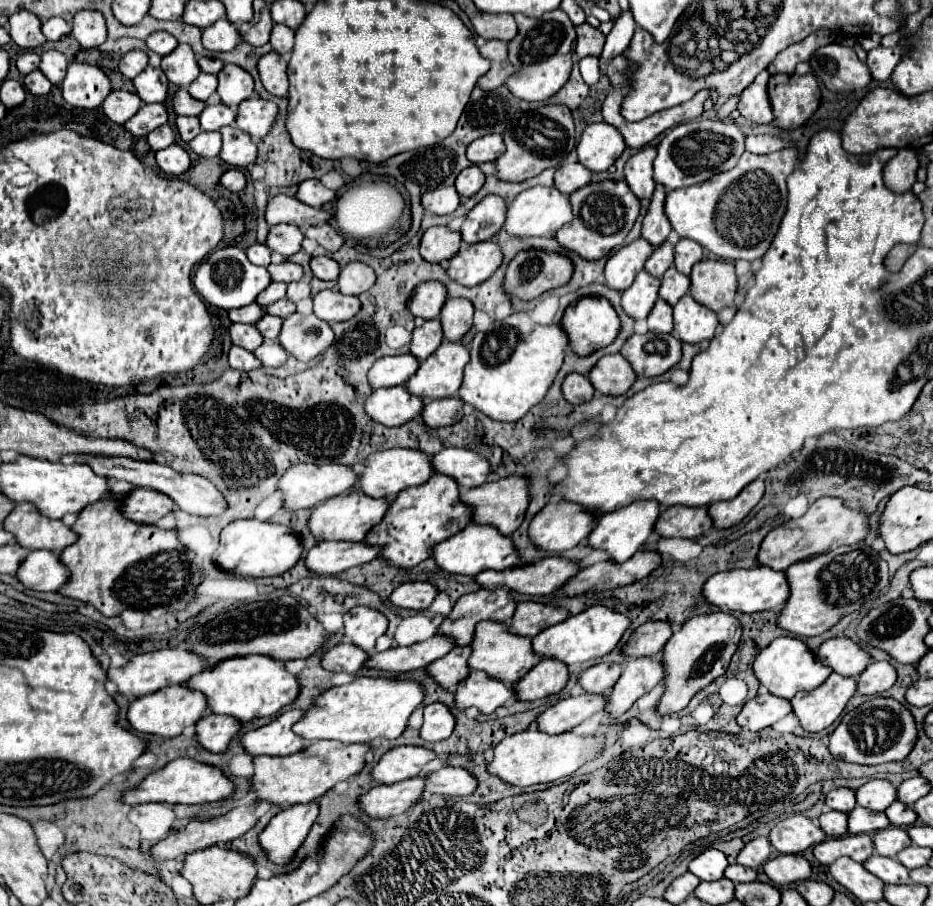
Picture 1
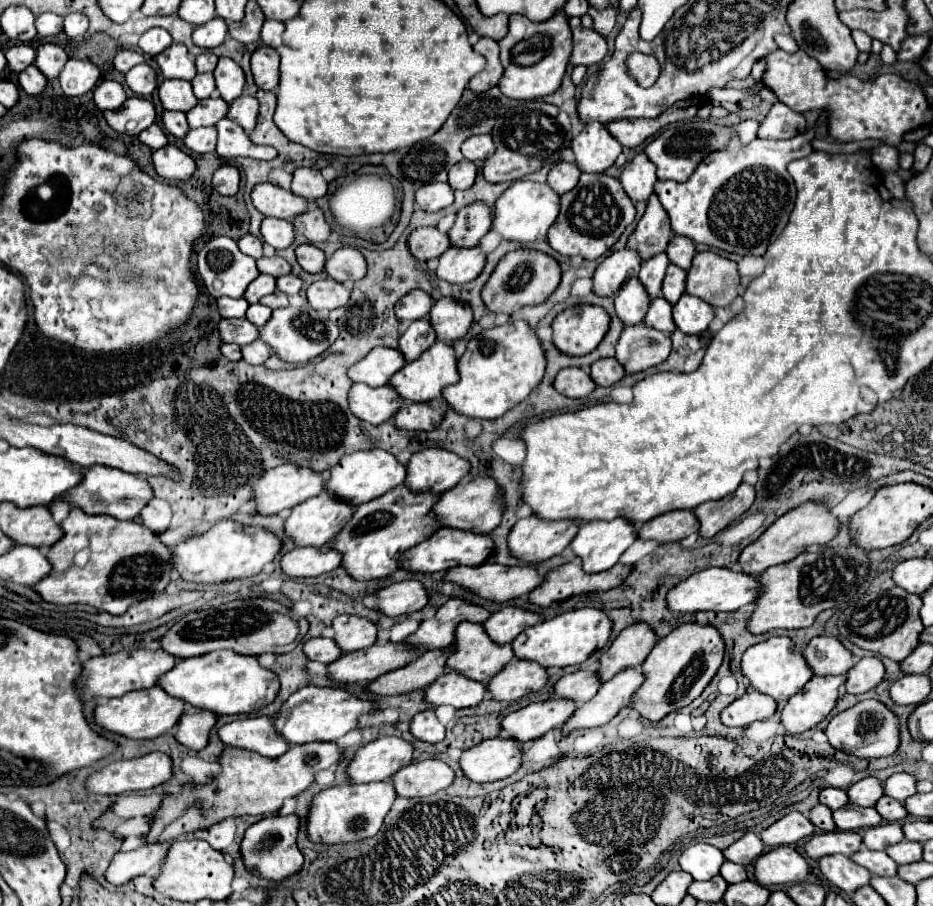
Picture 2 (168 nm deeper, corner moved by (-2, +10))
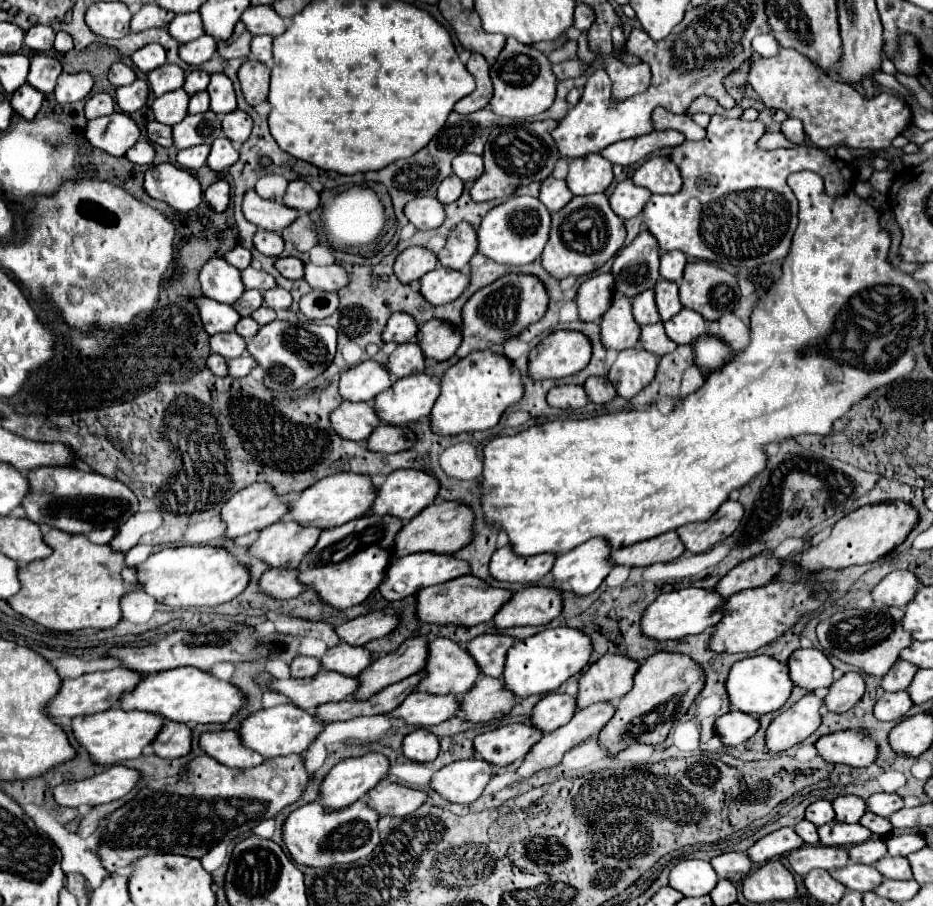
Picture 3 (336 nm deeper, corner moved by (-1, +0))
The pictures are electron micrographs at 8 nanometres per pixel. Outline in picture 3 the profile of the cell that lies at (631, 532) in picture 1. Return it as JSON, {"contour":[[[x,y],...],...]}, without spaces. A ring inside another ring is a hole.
{"contour":[[[591,539],[589,543],[559,555],[551,575],[555,585],[565,585],[577,597],[583,597],[593,593],[611,569],[613,563],[609,563],[609,547],[605,539]]]}

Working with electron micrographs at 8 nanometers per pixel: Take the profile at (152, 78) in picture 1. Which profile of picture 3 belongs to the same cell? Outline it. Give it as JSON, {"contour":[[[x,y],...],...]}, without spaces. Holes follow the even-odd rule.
{"contour":[[[137,79],[131,85],[119,87],[115,93],[115,101],[121,107],[121,111],[125,111],[127,115],[139,111],[145,103],[147,103],[147,95],[149,95],[149,87],[145,81]]]}

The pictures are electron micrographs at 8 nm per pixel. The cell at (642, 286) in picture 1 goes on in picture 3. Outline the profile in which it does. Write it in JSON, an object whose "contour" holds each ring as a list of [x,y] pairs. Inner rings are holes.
{"contour":[[[617,295],[609,311],[601,319],[601,343],[605,349],[633,349],[639,341],[639,325],[633,319],[631,303],[625,295]]]}

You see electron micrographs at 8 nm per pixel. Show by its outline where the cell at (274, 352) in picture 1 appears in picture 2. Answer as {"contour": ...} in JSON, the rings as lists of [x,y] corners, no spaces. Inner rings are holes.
{"contour":[[[256,339],[254,343],[242,347],[242,357],[250,365],[262,365],[270,355],[272,355],[272,349],[262,339]]]}

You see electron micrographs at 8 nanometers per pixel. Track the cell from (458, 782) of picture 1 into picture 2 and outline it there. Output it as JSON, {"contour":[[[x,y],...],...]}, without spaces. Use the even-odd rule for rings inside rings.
{"contour":[[[440,759],[410,763],[400,769],[392,779],[400,797],[426,797],[442,791],[454,783],[456,773]]]}

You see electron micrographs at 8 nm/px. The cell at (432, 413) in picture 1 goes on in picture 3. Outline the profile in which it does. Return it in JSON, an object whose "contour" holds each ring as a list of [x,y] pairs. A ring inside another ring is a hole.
{"contour":[[[379,425],[367,439],[367,449],[373,453],[399,453],[413,447],[415,435],[407,427]]]}

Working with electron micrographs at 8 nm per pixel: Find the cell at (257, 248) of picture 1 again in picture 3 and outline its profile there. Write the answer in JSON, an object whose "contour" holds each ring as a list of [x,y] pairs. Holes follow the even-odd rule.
{"contour":[[[235,247],[235,249],[231,249],[231,251],[225,255],[225,261],[227,261],[229,265],[233,265],[235,269],[243,271],[243,269],[247,269],[249,263],[251,263],[251,251],[249,251],[249,249],[243,249],[243,247]]]}

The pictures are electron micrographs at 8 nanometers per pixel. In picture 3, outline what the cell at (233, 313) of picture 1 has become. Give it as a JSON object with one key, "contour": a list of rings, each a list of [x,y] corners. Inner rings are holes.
{"contour":[[[199,295],[197,299],[193,299],[193,303],[197,305],[203,329],[209,335],[223,333],[223,331],[233,331],[237,321],[241,319],[239,313],[231,305],[217,303],[217,301],[213,301],[213,299],[205,297],[205,295]]]}

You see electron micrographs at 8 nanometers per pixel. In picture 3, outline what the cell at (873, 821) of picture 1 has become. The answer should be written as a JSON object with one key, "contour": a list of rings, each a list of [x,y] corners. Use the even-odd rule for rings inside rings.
{"contour":[[[831,821],[821,827],[817,827],[819,841],[829,847],[851,847],[857,843],[863,843],[871,837],[871,831],[861,827],[859,823],[841,823],[841,821]]]}

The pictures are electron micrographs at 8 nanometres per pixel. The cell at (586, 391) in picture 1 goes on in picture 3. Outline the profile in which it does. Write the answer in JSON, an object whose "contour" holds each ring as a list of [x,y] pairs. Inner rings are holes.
{"contour":[[[559,385],[547,393],[547,403],[559,409],[579,409],[587,405],[587,395],[581,385]]]}

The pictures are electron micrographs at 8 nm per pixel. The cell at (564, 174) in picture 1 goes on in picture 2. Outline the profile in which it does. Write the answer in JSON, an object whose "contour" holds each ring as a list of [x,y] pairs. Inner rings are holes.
{"contour":[[[560,161],[556,163],[550,173],[548,173],[548,185],[558,193],[566,193],[570,189],[574,189],[574,185],[578,183],[578,177],[580,177],[580,169],[576,163],[566,163],[566,161]]]}

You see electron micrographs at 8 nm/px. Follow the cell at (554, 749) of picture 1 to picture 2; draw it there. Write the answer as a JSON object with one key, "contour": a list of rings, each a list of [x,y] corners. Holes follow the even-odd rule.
{"contour":[[[512,737],[486,739],[460,757],[460,767],[470,781],[486,783],[506,779],[524,763],[522,743]]]}

